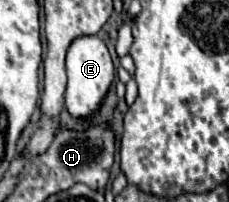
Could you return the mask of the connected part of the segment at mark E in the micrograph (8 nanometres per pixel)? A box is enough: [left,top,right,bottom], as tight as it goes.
[66,35,114,117]

